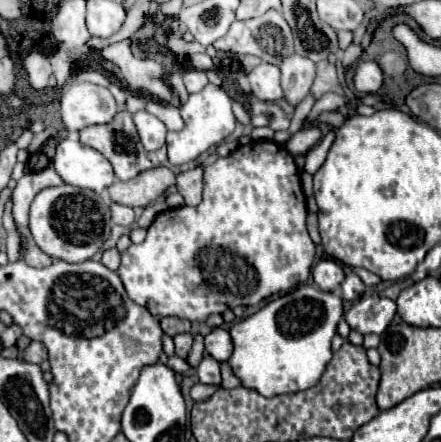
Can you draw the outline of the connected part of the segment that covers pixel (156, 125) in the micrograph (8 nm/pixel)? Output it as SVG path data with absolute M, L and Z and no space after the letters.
M138 110L136 114L132 114L134 118L134 124L138 128L138 134L140 134L140 140L144 144L144 148L150 152L150 150L158 150L166 144L166 126L150 112L146 110Z

